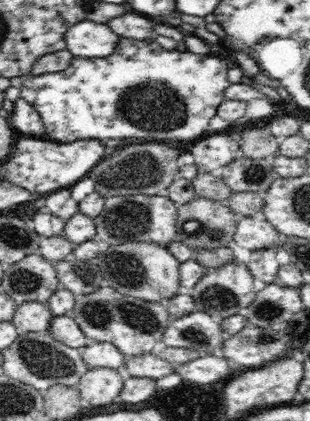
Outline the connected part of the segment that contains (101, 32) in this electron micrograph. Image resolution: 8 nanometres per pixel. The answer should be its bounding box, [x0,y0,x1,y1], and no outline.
[64,19,119,58]

